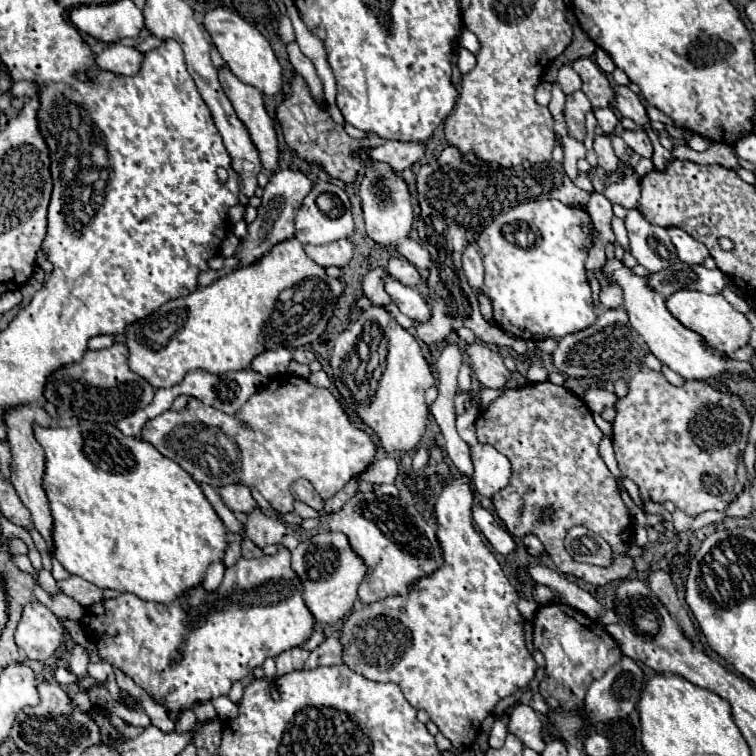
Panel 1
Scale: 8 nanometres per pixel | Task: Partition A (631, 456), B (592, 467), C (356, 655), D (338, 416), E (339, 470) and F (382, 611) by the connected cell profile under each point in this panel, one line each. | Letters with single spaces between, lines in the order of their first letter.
A
B
C F
D E

